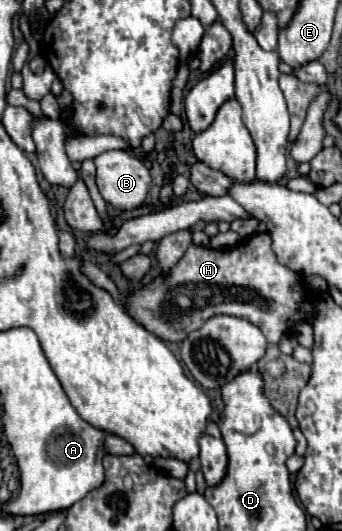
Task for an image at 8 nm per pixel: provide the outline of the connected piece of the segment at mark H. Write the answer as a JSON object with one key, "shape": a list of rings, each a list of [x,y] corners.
{"shape":[[[262,232],[252,234],[246,242],[240,242],[232,250],[212,250],[190,244],[182,260],[168,274],[160,274],[150,284],[126,294],[126,312],[148,332],[168,342],[182,342],[190,330],[198,330],[212,314],[232,314],[258,326],[268,344],[278,344],[280,338],[286,332],[292,332],[300,322],[312,322],[316,318],[314,304],[302,302],[304,296],[306,288],[300,274],[278,264],[276,254],[272,252],[272,238],[268,232]]]}

